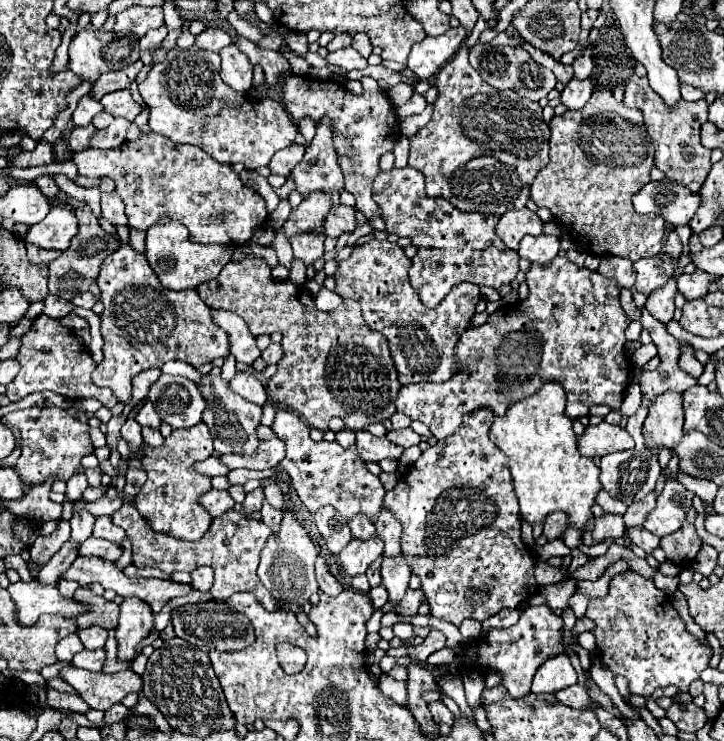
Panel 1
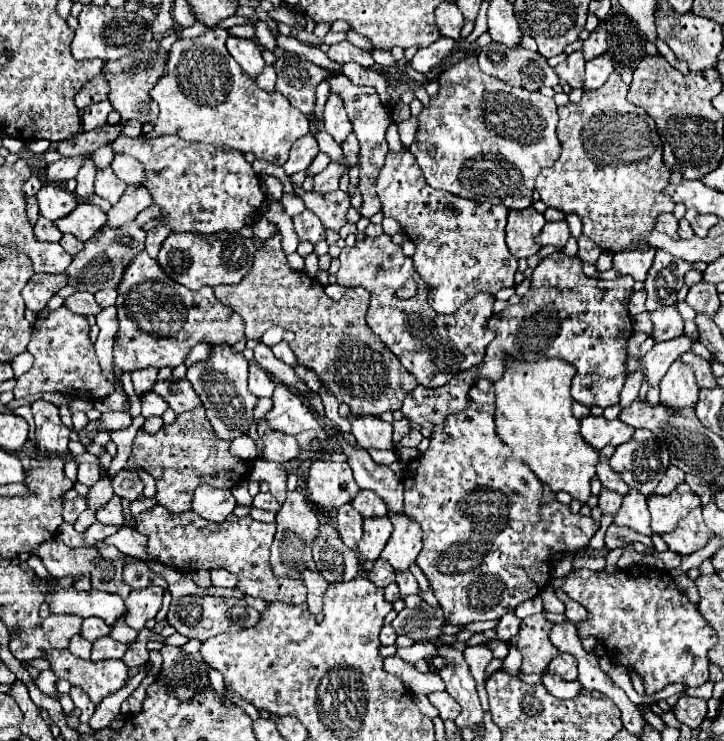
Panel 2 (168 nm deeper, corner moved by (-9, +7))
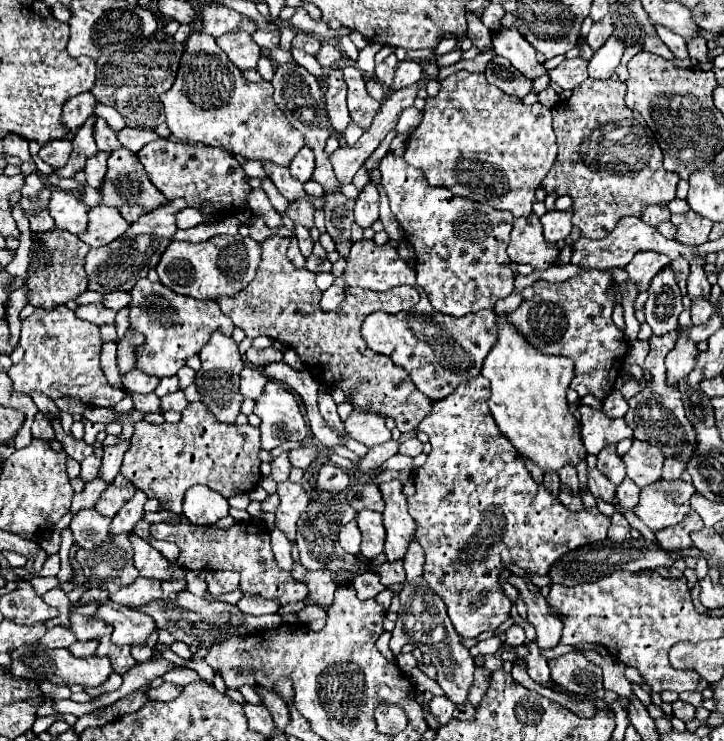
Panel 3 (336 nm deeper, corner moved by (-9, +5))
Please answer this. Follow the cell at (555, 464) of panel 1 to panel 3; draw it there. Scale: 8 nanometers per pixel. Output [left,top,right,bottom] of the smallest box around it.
[481,315,587,473]

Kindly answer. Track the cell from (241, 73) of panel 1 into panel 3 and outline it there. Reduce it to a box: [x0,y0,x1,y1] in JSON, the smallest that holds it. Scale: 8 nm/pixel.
[217,31,261,69]

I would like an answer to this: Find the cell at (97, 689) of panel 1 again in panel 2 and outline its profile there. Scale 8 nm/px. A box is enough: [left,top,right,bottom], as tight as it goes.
[45,649,127,705]

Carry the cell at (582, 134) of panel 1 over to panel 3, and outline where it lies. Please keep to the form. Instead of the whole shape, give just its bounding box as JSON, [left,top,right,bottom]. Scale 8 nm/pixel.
[543,79,679,239]

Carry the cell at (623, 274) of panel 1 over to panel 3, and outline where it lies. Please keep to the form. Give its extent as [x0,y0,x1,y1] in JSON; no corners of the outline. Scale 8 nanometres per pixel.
[625,251,671,293]

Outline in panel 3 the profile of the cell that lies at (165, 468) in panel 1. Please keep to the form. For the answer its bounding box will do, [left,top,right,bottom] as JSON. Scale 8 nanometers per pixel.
[121,401,261,513]

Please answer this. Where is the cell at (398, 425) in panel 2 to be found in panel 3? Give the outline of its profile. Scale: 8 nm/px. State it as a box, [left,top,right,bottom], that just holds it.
[357,439,399,473]

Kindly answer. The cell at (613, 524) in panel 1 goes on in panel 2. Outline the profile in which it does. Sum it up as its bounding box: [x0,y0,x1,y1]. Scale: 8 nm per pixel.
[599,489,621,515]

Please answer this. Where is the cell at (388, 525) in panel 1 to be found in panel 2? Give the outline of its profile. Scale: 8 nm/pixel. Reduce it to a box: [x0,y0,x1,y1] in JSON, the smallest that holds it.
[337,431,403,511]

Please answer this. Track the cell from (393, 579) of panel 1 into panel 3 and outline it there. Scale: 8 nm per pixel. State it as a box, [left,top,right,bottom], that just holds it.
[379,479,417,561]

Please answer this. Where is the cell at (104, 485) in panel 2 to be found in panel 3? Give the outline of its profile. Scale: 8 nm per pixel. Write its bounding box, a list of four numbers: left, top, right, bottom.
[99,441,129,485]

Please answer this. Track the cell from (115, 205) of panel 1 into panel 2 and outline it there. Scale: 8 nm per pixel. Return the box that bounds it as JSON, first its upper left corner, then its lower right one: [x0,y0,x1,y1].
[95,165,127,203]

